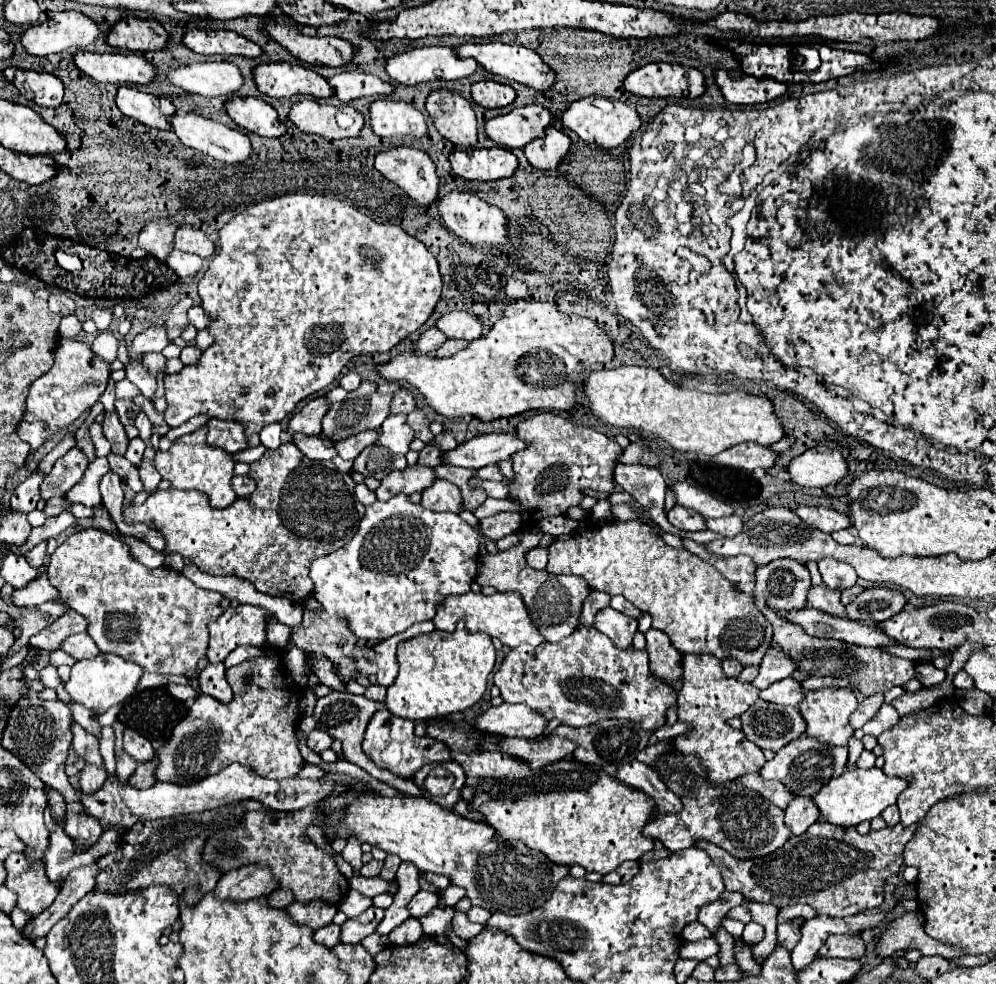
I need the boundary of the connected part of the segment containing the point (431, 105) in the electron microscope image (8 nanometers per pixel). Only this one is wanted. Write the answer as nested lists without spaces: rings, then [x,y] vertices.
[[[435,89],[429,93],[425,107],[445,139],[461,147],[473,147],[477,143],[475,111],[465,97],[449,89]]]

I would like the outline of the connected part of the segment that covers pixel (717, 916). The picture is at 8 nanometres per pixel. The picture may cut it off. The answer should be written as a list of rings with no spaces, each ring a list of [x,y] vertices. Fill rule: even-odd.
[[[725,891],[717,901],[705,905],[701,911],[699,911],[699,923],[703,923],[705,927],[709,927],[709,931],[715,935],[721,921],[727,917],[727,913],[741,905],[743,903],[743,895],[741,893],[729,893]]]

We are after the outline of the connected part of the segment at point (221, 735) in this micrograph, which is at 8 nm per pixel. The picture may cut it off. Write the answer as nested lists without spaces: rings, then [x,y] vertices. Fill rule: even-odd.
[[[279,653],[269,657],[247,659],[227,669],[233,687],[233,701],[219,703],[213,697],[199,695],[191,705],[191,713],[183,719],[169,739],[157,749],[157,781],[173,781],[187,785],[219,773],[229,763],[249,765],[267,779],[295,777],[303,769],[303,757],[297,749],[295,727],[299,723],[299,699],[303,689],[287,675]]]

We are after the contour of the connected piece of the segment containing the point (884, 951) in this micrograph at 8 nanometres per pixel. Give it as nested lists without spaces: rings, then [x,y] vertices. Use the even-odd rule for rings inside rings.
[[[907,913],[903,917],[899,917],[883,933],[881,941],[877,941],[877,953],[881,957],[889,957],[891,953],[895,953],[899,949],[919,949],[923,955],[941,955],[945,959],[963,957],[963,951],[959,951],[959,947],[957,949],[945,947],[945,943],[931,939],[923,931],[923,927],[919,923],[919,915],[915,915],[915,913]]]

